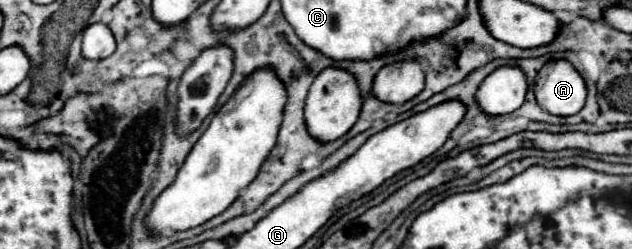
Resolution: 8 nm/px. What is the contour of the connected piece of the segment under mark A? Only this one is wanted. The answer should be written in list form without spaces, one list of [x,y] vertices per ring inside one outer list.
[[[565,60],[547,62],[535,78],[537,102],[551,114],[571,116],[585,106],[587,86],[575,66]]]

